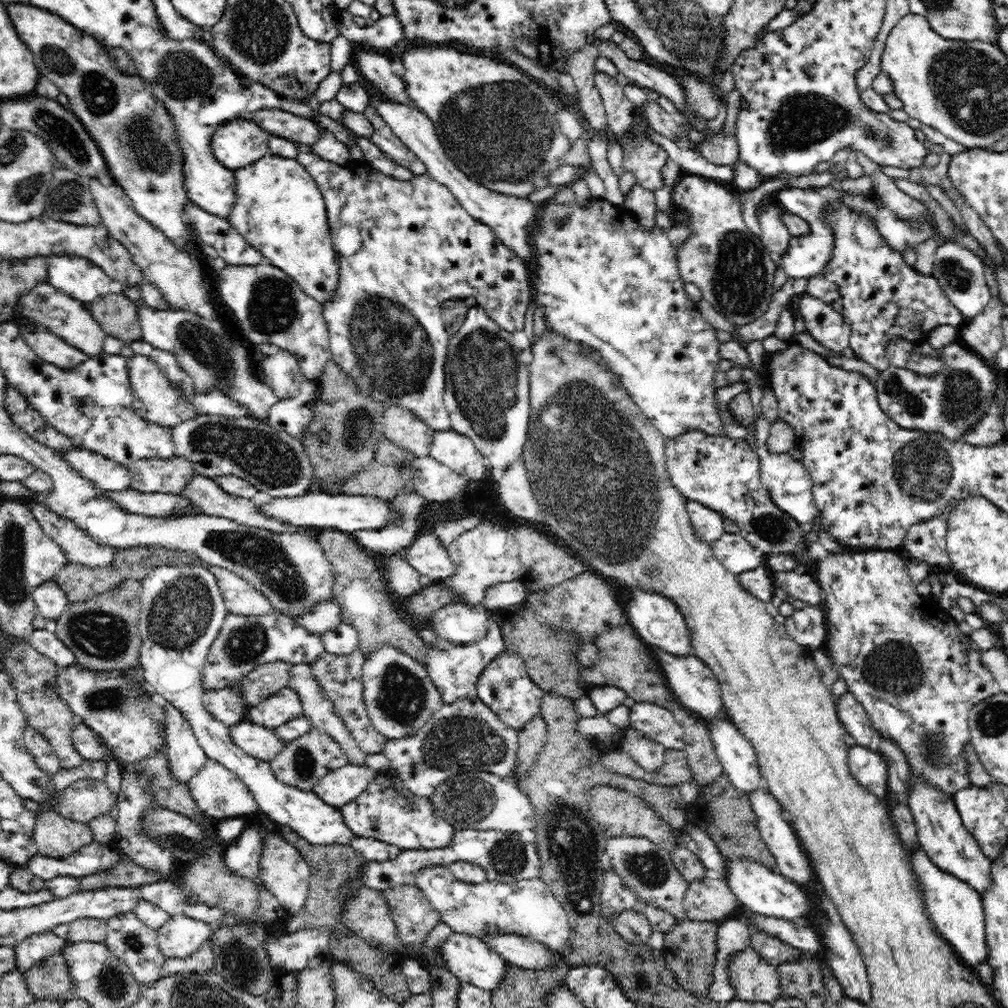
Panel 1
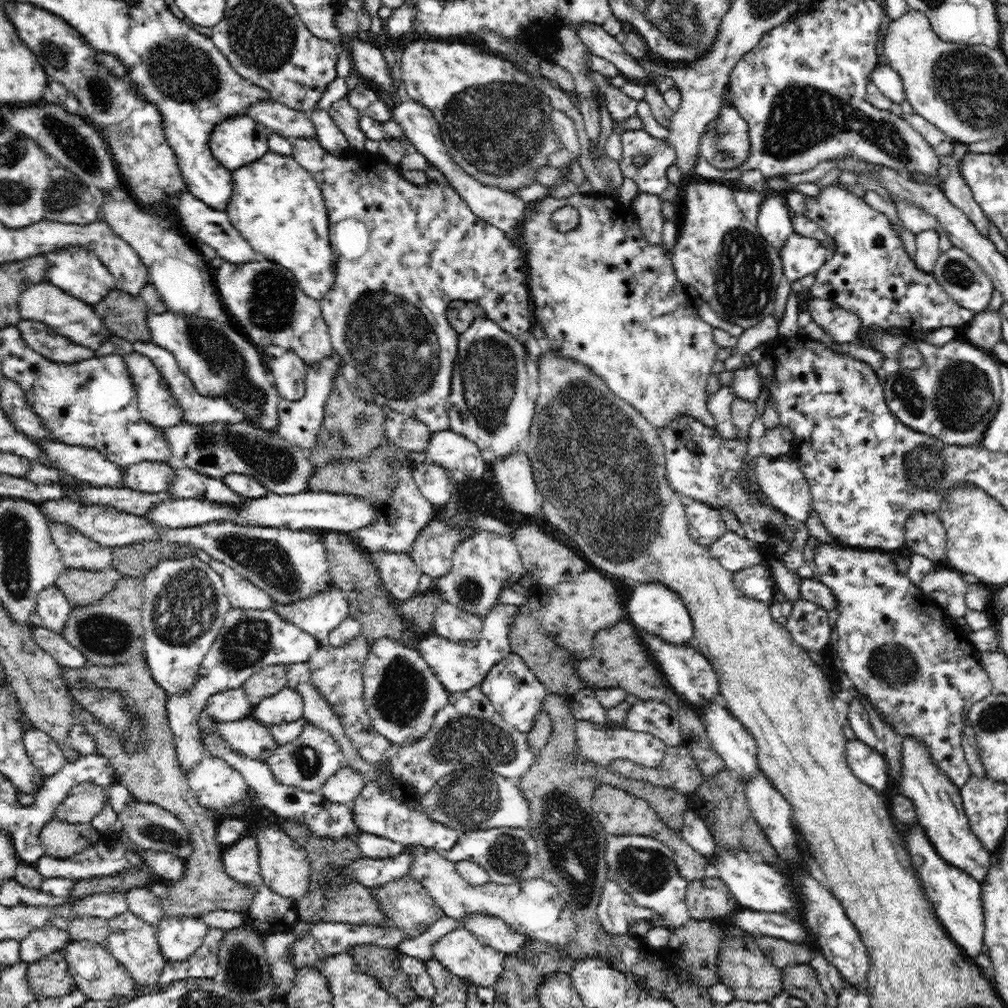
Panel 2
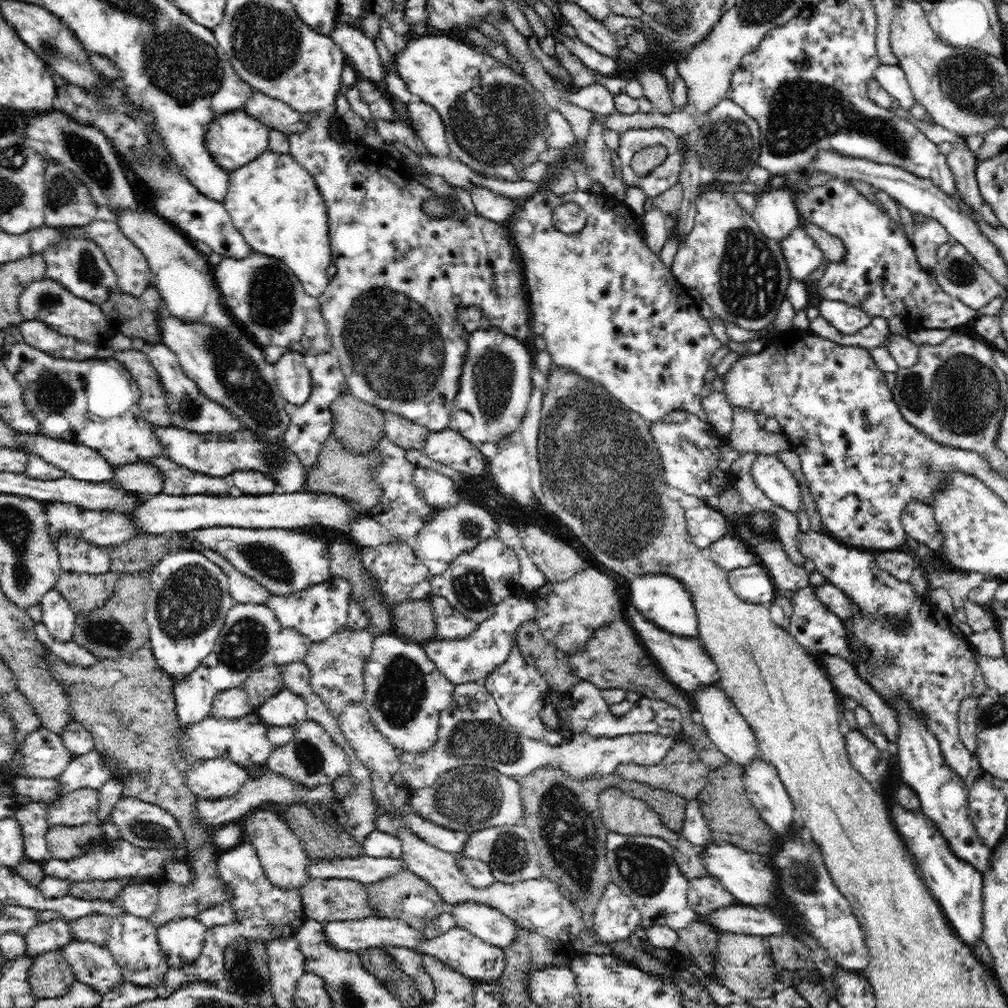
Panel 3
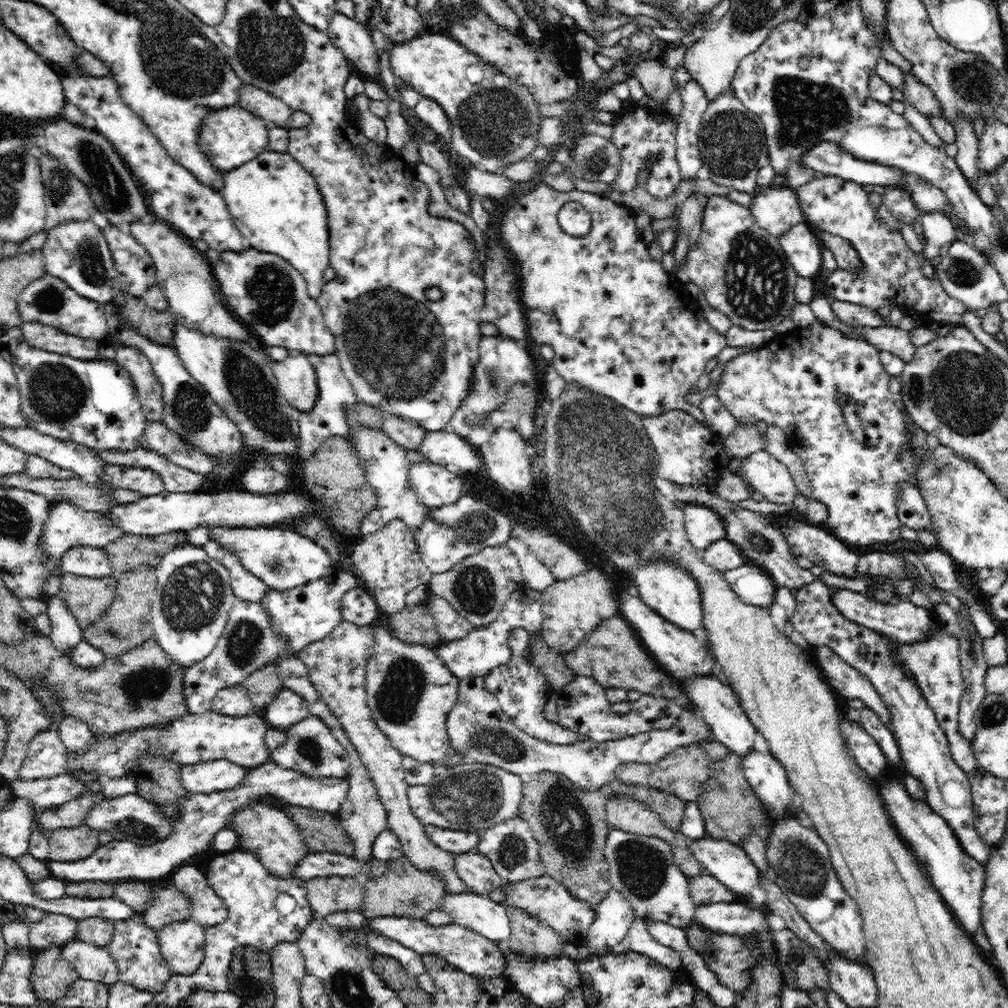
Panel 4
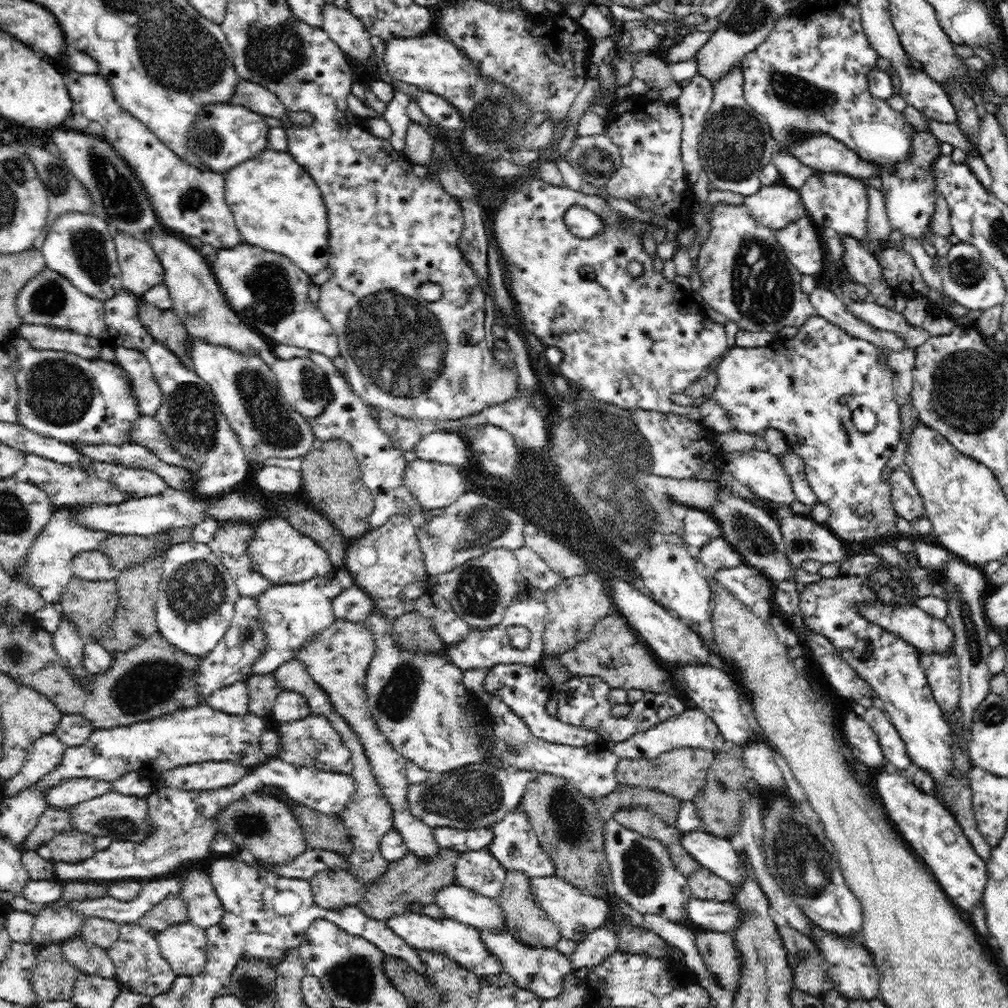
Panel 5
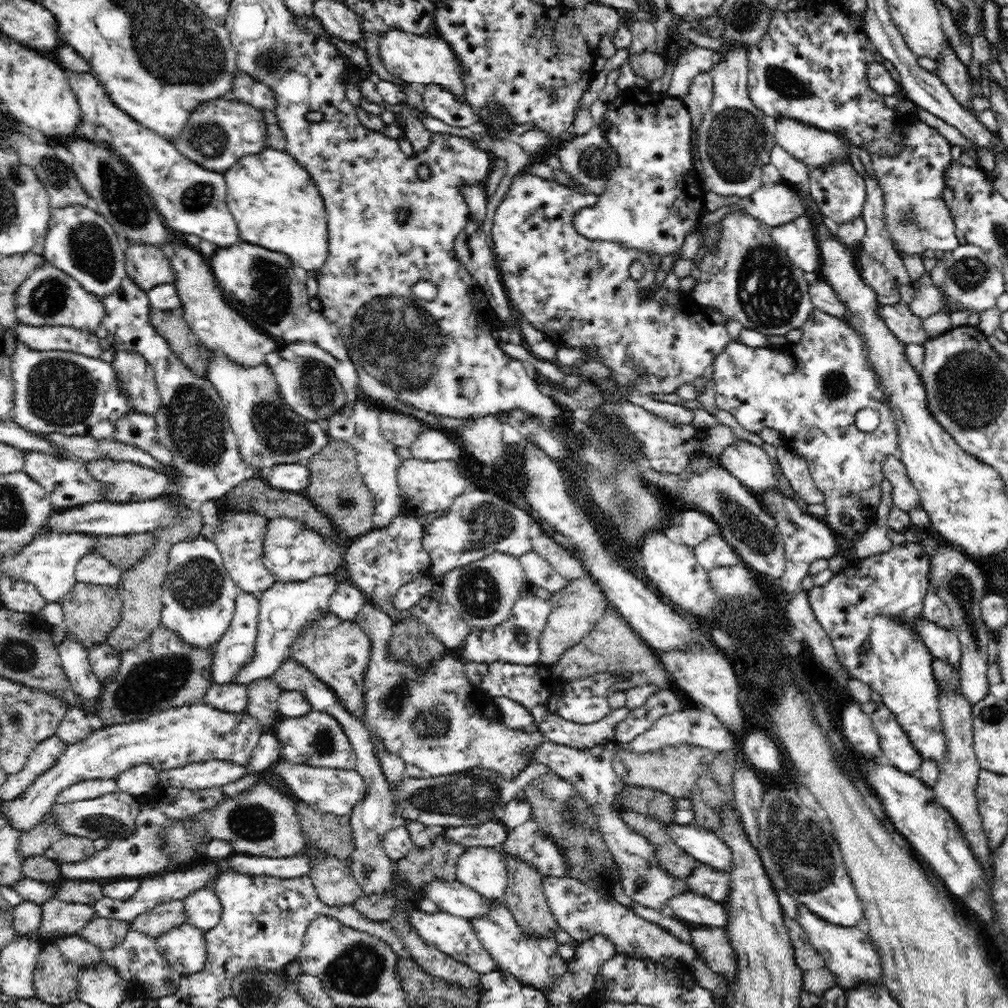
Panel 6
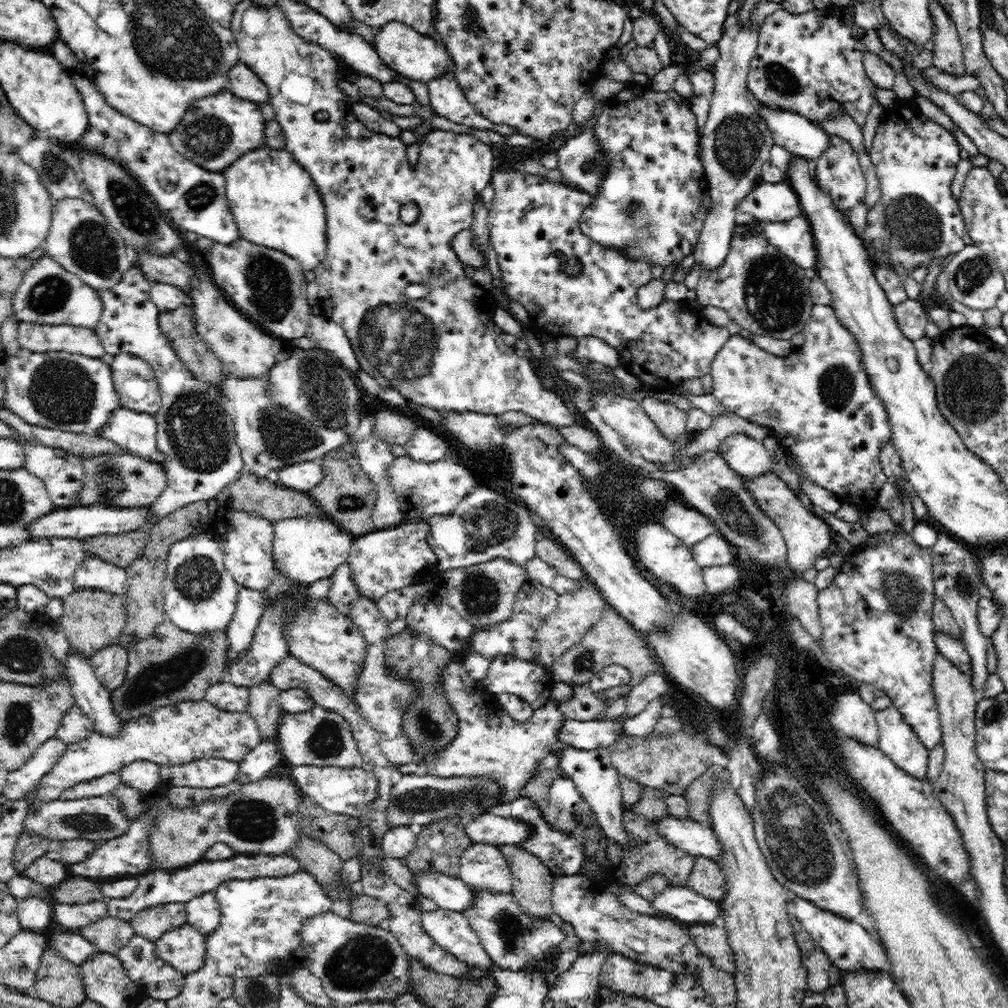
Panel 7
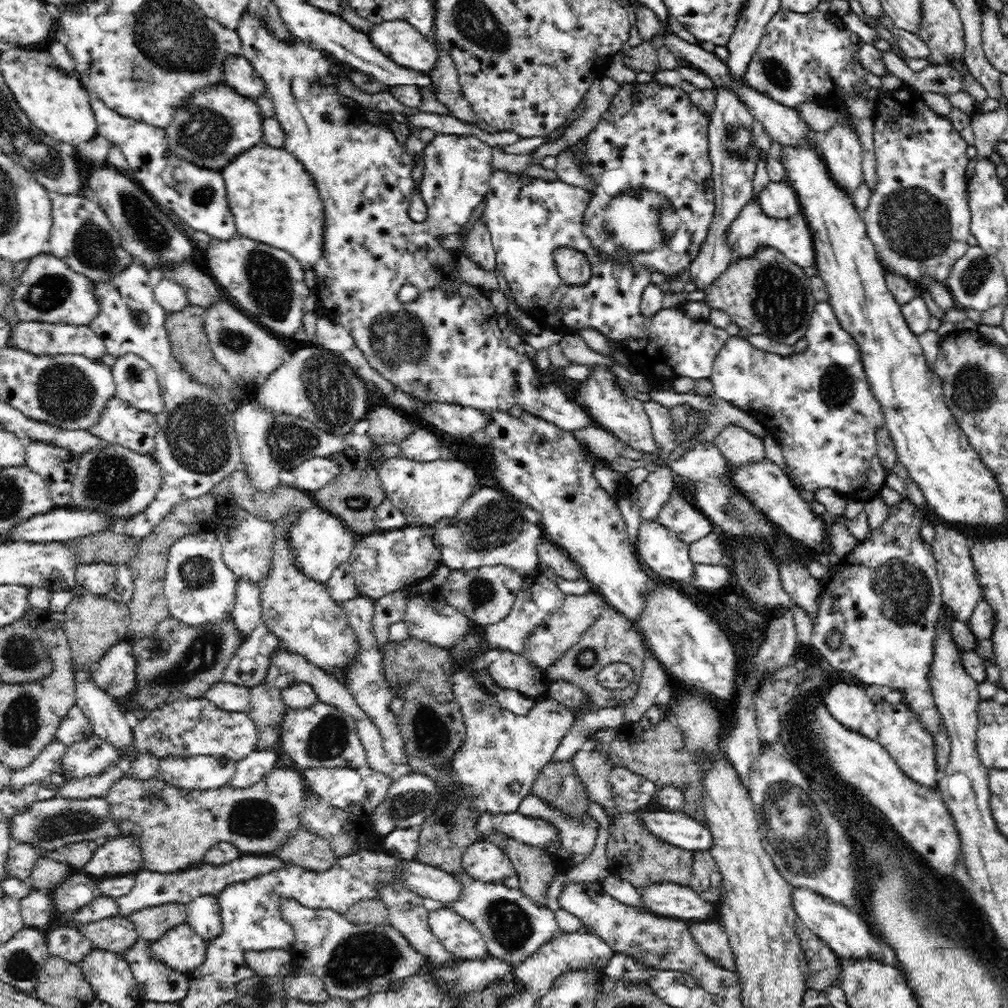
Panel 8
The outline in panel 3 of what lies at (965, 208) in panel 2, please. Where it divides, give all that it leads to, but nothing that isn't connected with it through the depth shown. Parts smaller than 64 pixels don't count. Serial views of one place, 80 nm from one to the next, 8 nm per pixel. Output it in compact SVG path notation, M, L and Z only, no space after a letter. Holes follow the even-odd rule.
M958 135L951 153L947 155L947 163L954 171L955 182L958 184L963 200L980 211L984 201L982 201L974 176L974 167L978 157L968 150L967 141L966 137Z

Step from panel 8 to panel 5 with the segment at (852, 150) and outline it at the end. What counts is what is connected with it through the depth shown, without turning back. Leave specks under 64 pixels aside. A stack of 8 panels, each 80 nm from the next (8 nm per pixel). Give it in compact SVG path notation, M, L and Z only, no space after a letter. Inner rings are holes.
M814 169L814 174L798 191L802 198L802 205L807 211L807 217L811 218L816 228L827 226L838 234L847 234L860 243L864 242L868 234L866 218L869 208L866 182L843 171L824 172L823 169Z

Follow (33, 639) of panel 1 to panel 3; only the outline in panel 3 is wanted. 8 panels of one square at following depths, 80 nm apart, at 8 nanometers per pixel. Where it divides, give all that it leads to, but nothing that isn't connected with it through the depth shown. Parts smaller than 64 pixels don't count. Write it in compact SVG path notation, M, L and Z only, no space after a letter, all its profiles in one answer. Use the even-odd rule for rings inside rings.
M42 622L35 624L35 634L49 652L53 652L55 656L72 666L86 668L99 661L98 656L83 645L76 644L74 641L62 642L54 639Z

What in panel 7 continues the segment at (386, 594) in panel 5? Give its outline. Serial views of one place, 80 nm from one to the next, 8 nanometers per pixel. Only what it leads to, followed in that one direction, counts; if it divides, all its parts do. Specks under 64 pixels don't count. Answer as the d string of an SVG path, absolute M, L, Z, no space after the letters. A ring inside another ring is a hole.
M404 520L394 527L355 536L346 564L361 597L376 602L390 592L432 577L439 568L439 561L427 542L430 532L428 522Z

